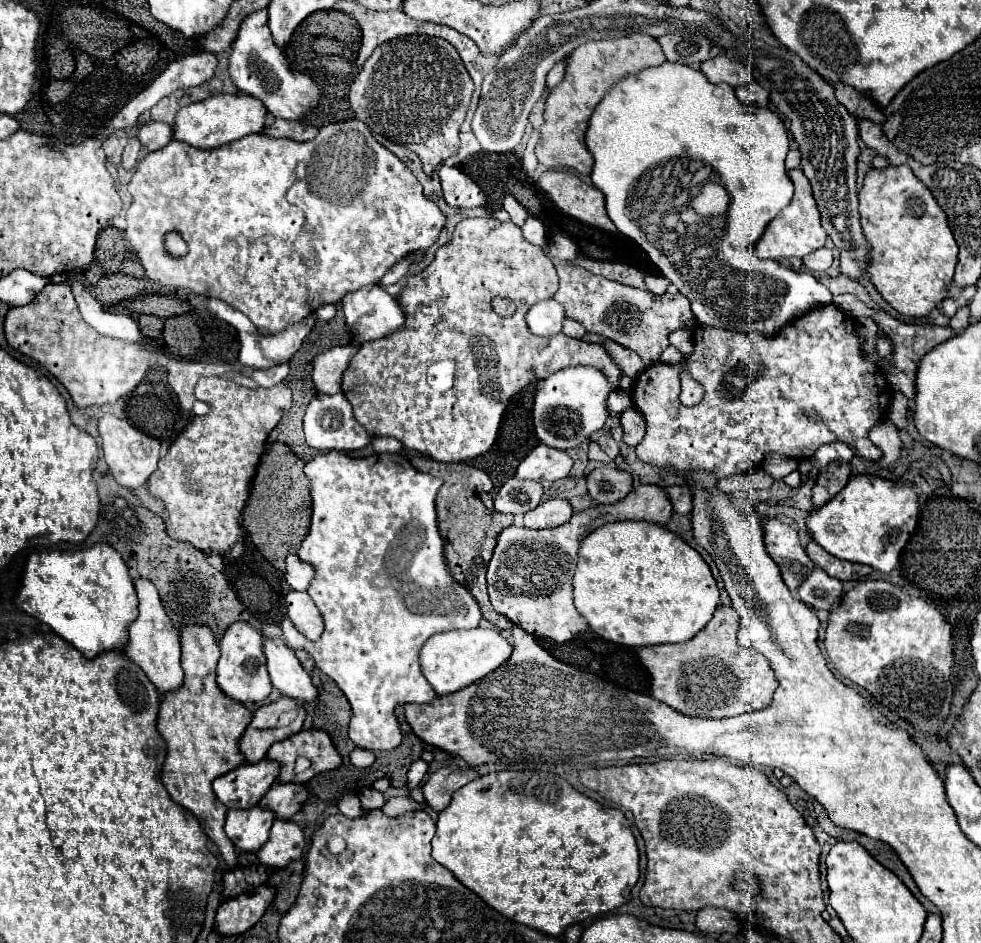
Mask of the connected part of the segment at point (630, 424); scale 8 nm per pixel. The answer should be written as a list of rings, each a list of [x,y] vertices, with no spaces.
[[[630,406],[620,414],[620,424],[622,424],[622,442],[626,446],[638,446],[640,440],[644,438],[644,418],[640,416],[640,412]]]

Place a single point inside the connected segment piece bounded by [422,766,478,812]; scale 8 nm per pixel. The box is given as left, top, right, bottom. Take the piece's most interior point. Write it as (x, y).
(438, 789)

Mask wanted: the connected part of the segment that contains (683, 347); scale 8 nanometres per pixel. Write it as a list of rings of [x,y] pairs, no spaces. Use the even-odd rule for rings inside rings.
[[[676,330],[676,332],[670,334],[670,342],[672,342],[672,346],[674,346],[678,352],[682,352],[684,356],[690,356],[690,354],[692,354],[694,344],[692,344],[690,338],[692,338],[692,334],[690,334],[688,330]]]

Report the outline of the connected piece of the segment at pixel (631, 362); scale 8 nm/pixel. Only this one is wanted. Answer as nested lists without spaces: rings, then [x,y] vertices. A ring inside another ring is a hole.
[[[586,334],[582,340],[584,340],[584,342],[602,344],[604,350],[610,354],[610,358],[618,364],[618,368],[620,368],[620,372],[622,372],[624,376],[636,378],[636,376],[646,368],[644,362],[642,362],[642,358],[640,358],[636,352],[632,352],[632,350],[628,350],[628,348],[622,348],[620,344],[614,344],[612,340],[606,340],[606,338],[596,336],[596,334]]]

